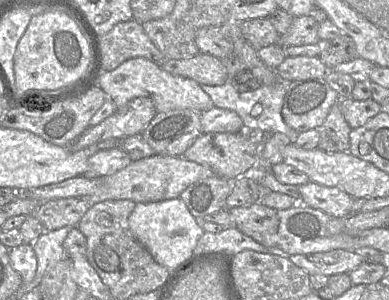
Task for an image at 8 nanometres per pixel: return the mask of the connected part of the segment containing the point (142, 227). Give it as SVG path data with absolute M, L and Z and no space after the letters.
M180 197L136 203L128 217L128 224L135 238L146 247L155 261L169 270L194 253L199 238L205 232Z

